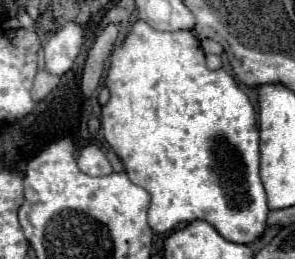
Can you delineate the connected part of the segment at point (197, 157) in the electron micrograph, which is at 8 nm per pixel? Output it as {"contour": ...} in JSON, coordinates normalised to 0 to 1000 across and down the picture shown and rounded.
{"contour":[[[461,81],[441,135],[420,151],[420,166],[380,212],[380,243],[373,243],[373,266],[359,290],[359,336],[373,344],[380,375],[346,413],[346,514],[353,514],[353,537],[366,544],[366,560],[400,598],[400,614],[414,622],[441,699],[454,699],[461,714],[475,714],[481,730],[495,730],[508,745],[515,768],[508,768],[508,807],[502,807],[502,861],[522,900],[563,900],[610,861],[644,861],[644,853],[685,846],[685,853],[725,869],[725,884],[759,923],[793,931],[793,938],[854,938],[861,923],[895,907],[902,830],[915,807],[902,792],[902,745],[895,745],[895,722],[888,722],[888,699],[875,676],[881,583],[875,583],[875,498],[868,498],[861,413],[854,413],[847,382],[834,375],[834,359],[800,328],[793,297],[780,297],[759,266],[719,274],[698,259],[678,158],[651,127],[631,127],[631,120],[549,127],[549,120],[529,120],[522,104],[495,97],[488,81]]]}

